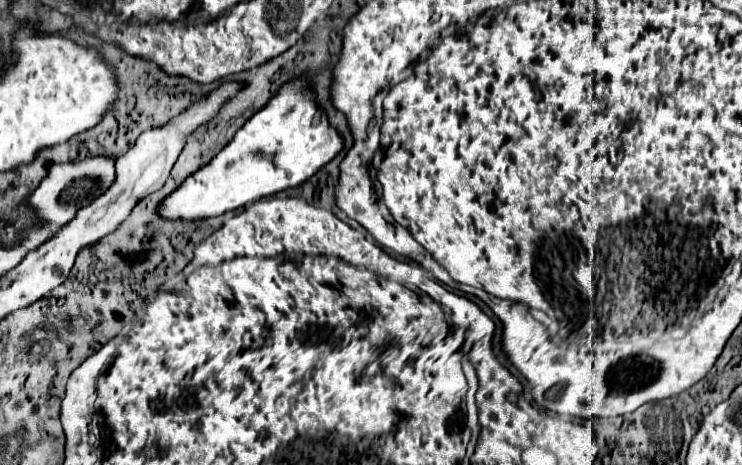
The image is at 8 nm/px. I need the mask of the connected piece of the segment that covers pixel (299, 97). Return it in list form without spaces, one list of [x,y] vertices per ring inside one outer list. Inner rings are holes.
[[[293,79],[287,85],[283,85],[281,91],[237,131],[233,141],[209,165],[185,179],[181,187],[161,203],[159,213],[165,219],[205,219],[221,215],[225,211],[233,211],[255,199],[263,199],[275,195],[277,191],[301,185],[311,175],[315,175],[325,163],[329,163],[341,151],[341,147],[343,139],[329,125],[327,115],[315,105],[313,93],[307,89],[307,81]]]

